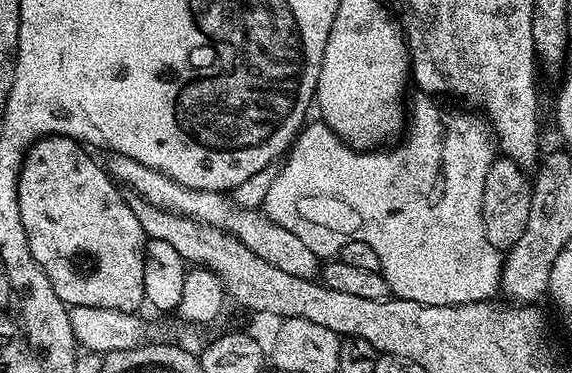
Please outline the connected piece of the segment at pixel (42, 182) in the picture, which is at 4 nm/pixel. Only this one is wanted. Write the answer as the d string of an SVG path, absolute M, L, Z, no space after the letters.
M40 137L34 145L27 151L26 157L23 158L23 170L19 172L19 206L21 207L21 223L25 227L25 235L29 243L29 251L33 259L45 271L53 291L63 301L64 305L84 305L85 307L105 307L113 311L122 313L134 313L144 304L143 300L143 276L145 267L143 266L143 246L145 244L145 234L141 223L137 219L135 212L131 210L128 198L122 197L120 186L116 184L106 168L97 165L93 158L87 153L78 141L73 141L69 137Z

